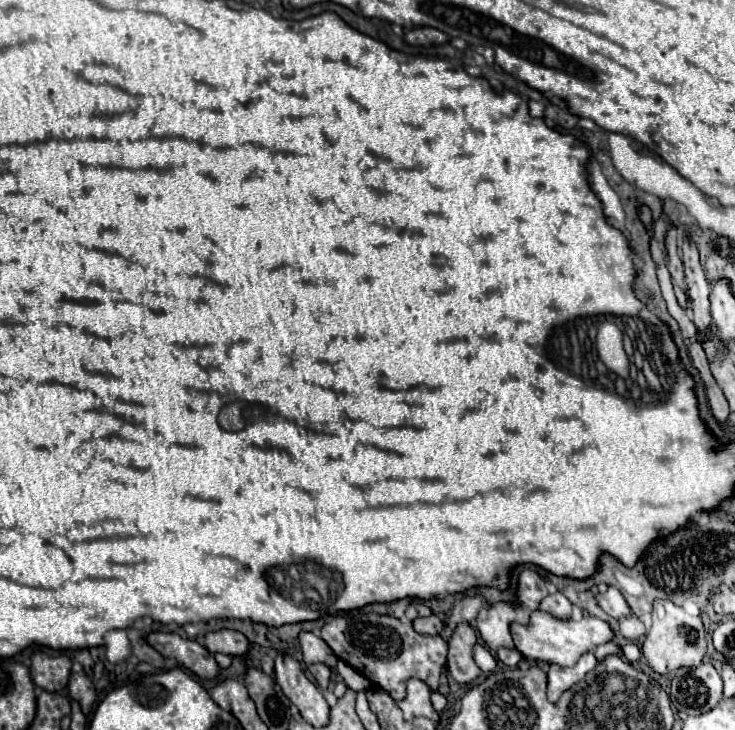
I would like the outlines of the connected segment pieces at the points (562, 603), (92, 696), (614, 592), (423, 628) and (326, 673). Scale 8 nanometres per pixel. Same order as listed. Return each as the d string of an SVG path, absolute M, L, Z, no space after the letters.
M554 592L554 594L548 594L540 602L540 610L550 612L552 616L558 616L558 618L570 618L572 604L570 604L570 600L562 592Z
M72 672L70 682L68 682L68 690L70 690L70 696L80 702L82 712L90 714L94 700L96 700L96 692L94 692L92 680L86 676L86 672Z
M608 588L604 594L598 594L596 600L598 600L598 606L612 618L624 618L630 614L630 608L618 588Z
M430 614L430 616L426 616L426 618L418 616L418 618L412 622L412 626L414 626L414 630L416 630L418 634L430 634L430 636L436 636L436 634L442 632L444 622L442 622L442 618L438 618L436 614Z
M318 662L318 664L310 664L308 670L310 670L310 674L318 680L320 688L326 690L326 688L328 688L328 680L330 680L330 668L328 668L326 664L320 664L320 662Z

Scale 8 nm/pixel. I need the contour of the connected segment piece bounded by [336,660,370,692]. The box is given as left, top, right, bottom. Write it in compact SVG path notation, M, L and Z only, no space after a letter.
M338 660L336 670L338 670L338 674L344 678L344 682L348 684L348 688L352 688L352 690L356 690L356 692L366 690L366 688L370 686L368 678L366 678L366 676L362 676L358 670L350 668L350 666L348 666L344 660Z

